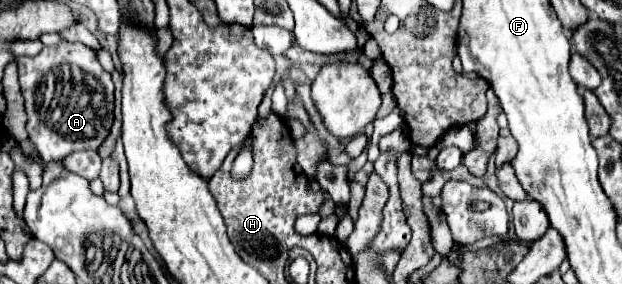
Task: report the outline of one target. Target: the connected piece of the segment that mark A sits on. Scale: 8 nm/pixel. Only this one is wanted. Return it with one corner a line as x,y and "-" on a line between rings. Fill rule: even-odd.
61,40
55,46
43,46
43,50
37,56
19,58
17,64
19,64
21,92
25,96
25,110
29,116
27,120
29,142
39,150
41,158
45,162
63,160
65,156
77,150
99,148
99,144
107,138
109,128
113,124
113,82
111,76
101,68
95,52
81,42

